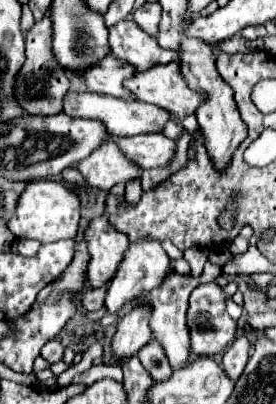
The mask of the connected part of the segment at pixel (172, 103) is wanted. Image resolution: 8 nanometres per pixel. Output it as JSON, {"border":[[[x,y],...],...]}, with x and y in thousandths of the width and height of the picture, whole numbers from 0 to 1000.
{"border":[[[641,149],[496,178],[446,208],[504,252],[562,257],[605,272],[634,302],[656,302],[670,287],[699,282],[736,248],[736,233],[714,233],[670,213]]]}

